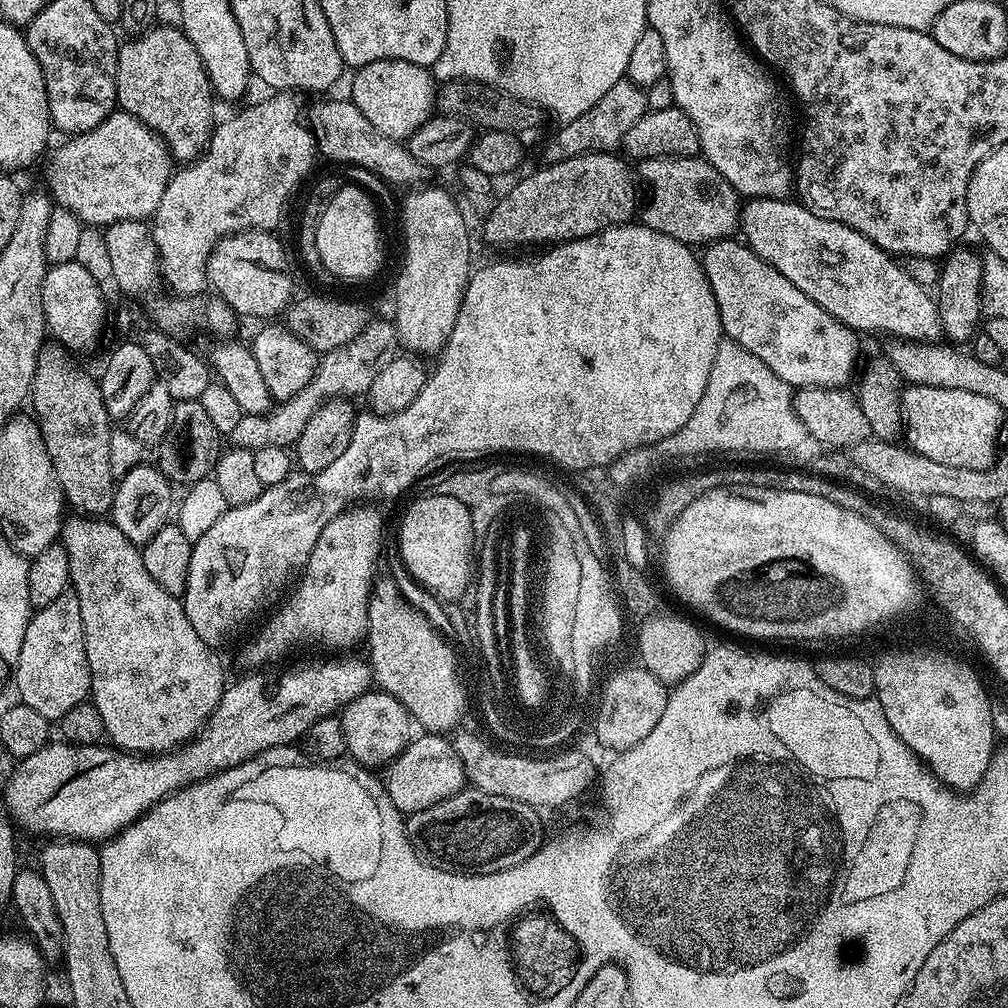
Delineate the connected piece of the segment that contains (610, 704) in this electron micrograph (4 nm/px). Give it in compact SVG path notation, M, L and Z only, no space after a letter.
M635 666L636 668L620 668L608 681L602 684L601 699L604 702L603 715L600 716L600 737L603 737L607 744L633 748L654 726L658 726L658 718L662 718L662 710L666 710L669 689L654 674L650 674L647 668Z

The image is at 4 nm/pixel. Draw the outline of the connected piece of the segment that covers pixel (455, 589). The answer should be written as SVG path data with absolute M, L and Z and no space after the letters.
M426 494L421 500L416 500L404 512L404 521L400 524L400 556L404 559L404 564L408 567L408 572L421 584L424 588L429 588L434 595L440 600L457 600L459 601L464 595L467 588L468 580L471 579L474 573L474 539L472 530L471 510L463 505L458 498L440 497L433 494Z

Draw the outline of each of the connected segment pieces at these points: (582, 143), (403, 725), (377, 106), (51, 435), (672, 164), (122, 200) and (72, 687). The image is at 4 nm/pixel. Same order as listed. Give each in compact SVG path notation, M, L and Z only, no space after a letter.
M627 78L614 82L614 86L610 86L610 90L606 90L606 94L602 94L602 98L598 98L598 102L590 106L590 110L586 110L586 114L560 126L561 129L545 148L543 159L547 163L557 164L566 158L578 158L591 152L615 153L623 145L626 134L630 134L634 122L638 122L638 118L642 118L647 111L645 89Z
M369 690L350 702L343 709L342 719L348 743L347 755L353 756L360 764L368 768L387 766L395 760L396 755L414 739L414 721L412 715L388 692Z
M379 60L355 69L350 100L367 121L391 140L407 141L433 115L437 81L428 68L405 60Z
M60 346L41 348L40 357L36 360L36 369L34 370L30 408L32 404L33 410L31 409L31 411L40 425L40 433L46 442L46 450L50 454L54 470L58 474L58 482L64 491L67 507L73 513L87 518L104 518L111 513L117 485L110 458L114 424L106 410L106 402L102 402L102 390L97 377L95 375L87 376L80 369L68 364L66 355L68 354L65 349Z
M659 156L641 160L638 176L648 187L648 205L645 208L643 205L638 220L650 230L658 230L658 234L666 234L689 246L707 246L716 240L729 239L739 229L742 197L718 170L714 170L709 160L700 156Z
M114 110L98 126L88 132L73 135L69 140L72 141L60 152L58 165L54 168L52 188L50 187L59 207L78 214L78 218L88 226L107 226L119 220L147 221L155 214L174 171L174 157L155 129L134 118L134 114Z
M69 590L58 594L54 602L45 608L36 608L32 620L26 626L26 638L22 642L22 654L14 668L14 684L19 703L30 706L30 710L38 710L42 718L49 722L58 722L74 706L85 703L92 691L92 675L86 662L86 646L84 645L84 627L82 626L82 606L78 606L76 593Z

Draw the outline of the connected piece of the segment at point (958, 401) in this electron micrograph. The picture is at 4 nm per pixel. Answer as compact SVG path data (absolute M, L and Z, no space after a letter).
M908 384L902 392L902 424L905 429L908 427L907 447L920 456L942 462L942 466L989 468L998 455L1000 430L1006 424L1004 416L1005 409L994 398L970 394L970 390Z

